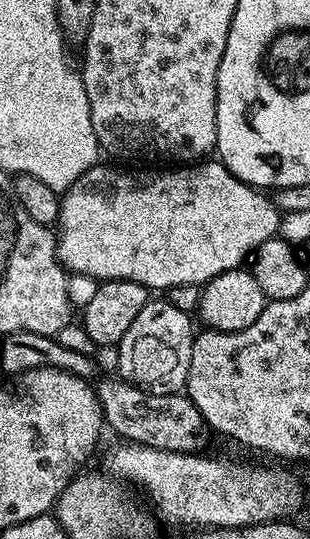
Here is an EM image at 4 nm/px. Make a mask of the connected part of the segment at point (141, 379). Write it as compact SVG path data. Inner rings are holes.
M166 298L149 299L116 346L117 375L128 384L138 385L152 394L171 396L181 393L187 387L193 354L196 328L192 326L192 320L189 313L179 310Z

